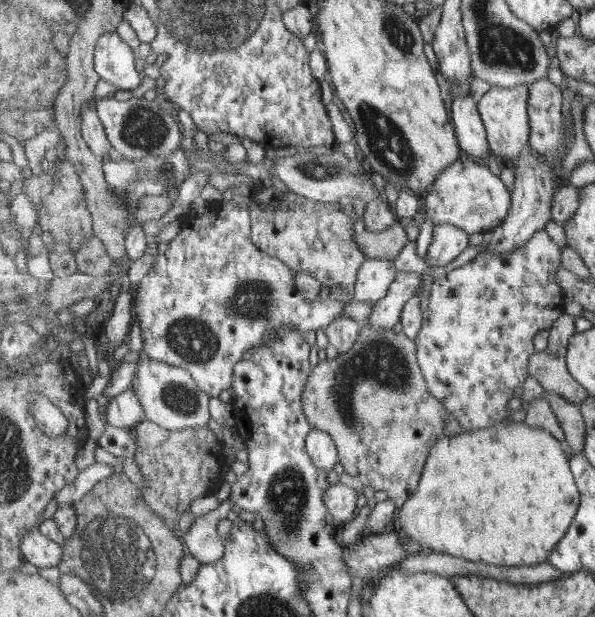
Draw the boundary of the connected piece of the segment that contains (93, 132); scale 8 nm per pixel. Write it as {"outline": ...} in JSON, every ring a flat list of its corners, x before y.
{"outline":[[95,101,86,103,81,118,83,138,92,146,100,159,112,158,116,152,107,138,104,124,95,108]]}

